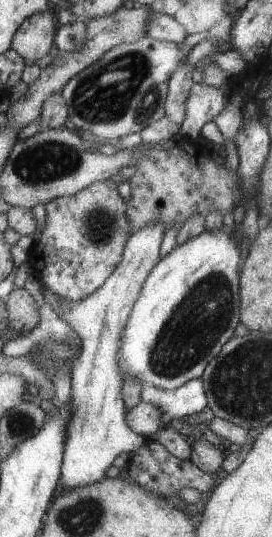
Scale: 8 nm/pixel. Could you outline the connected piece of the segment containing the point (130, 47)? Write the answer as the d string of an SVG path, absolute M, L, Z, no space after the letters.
M149 37L113 47L64 87L62 92L69 102L69 126L76 131L89 129L100 143L106 143L141 132L168 116L171 77L192 49L193 45L189 43L159 41Z

